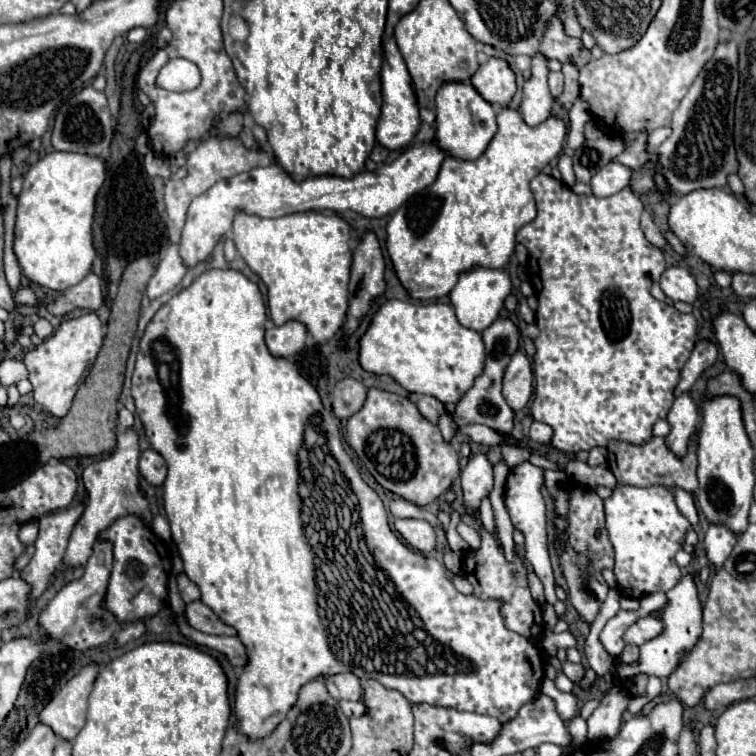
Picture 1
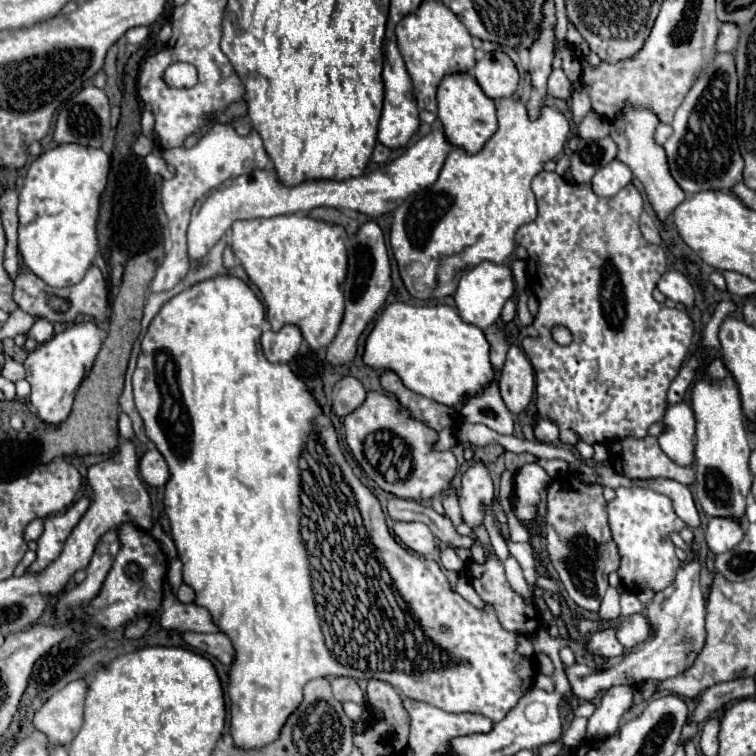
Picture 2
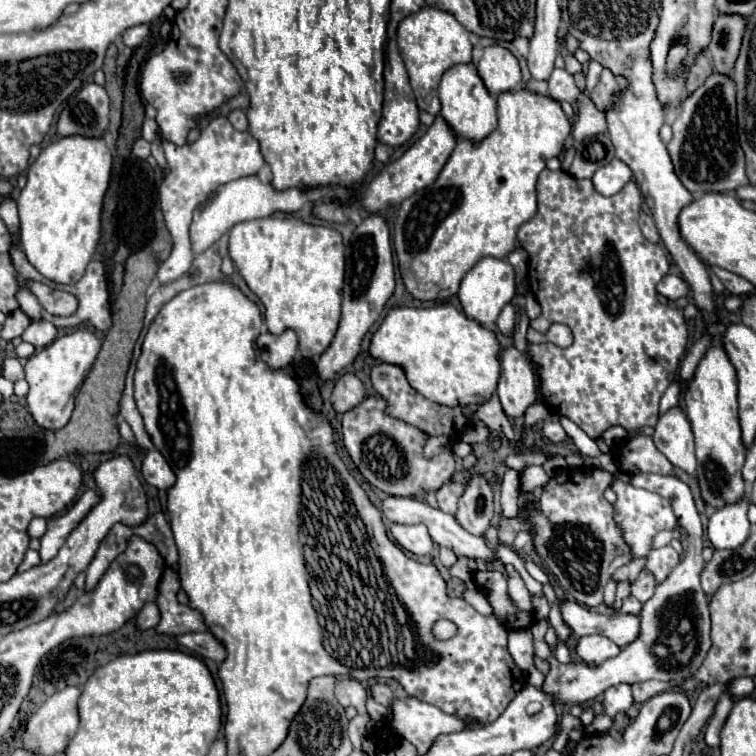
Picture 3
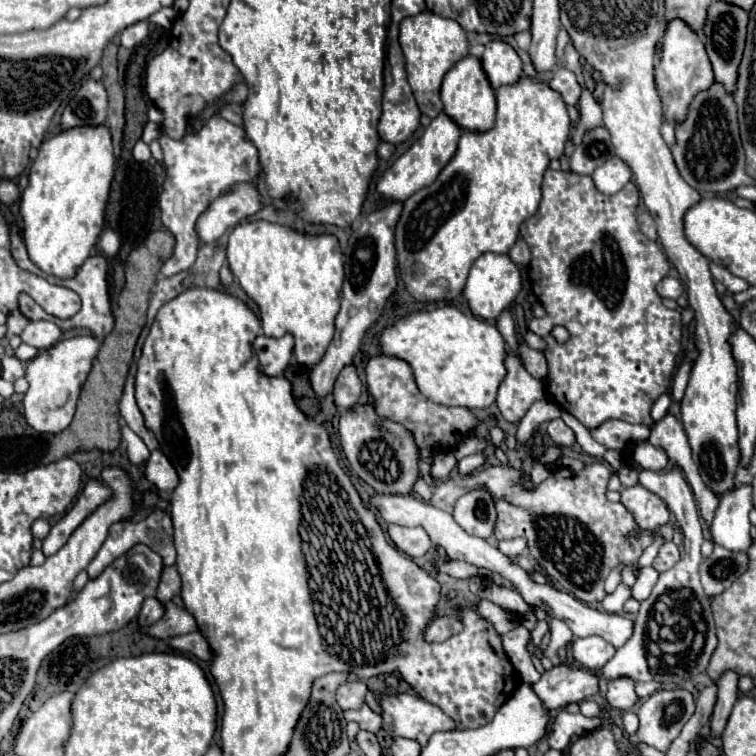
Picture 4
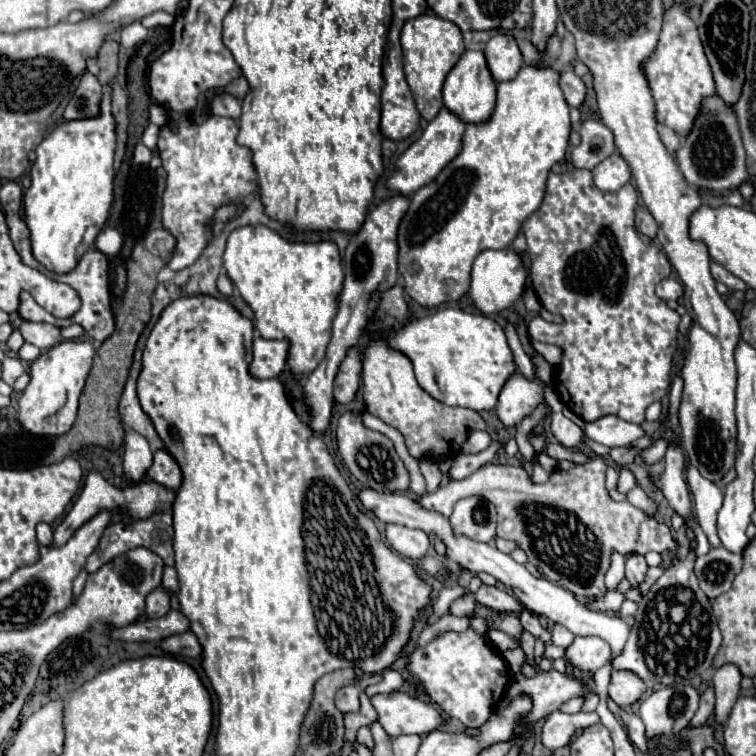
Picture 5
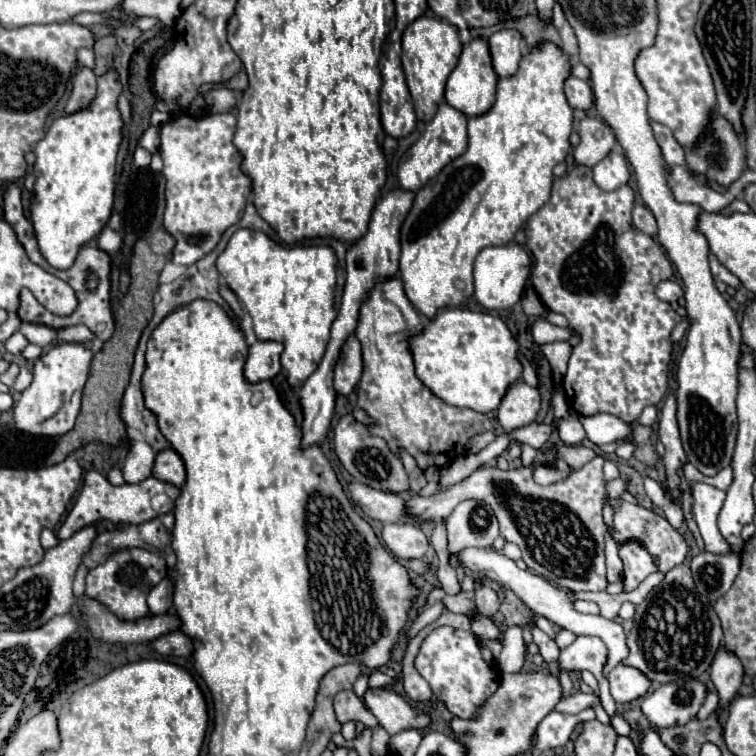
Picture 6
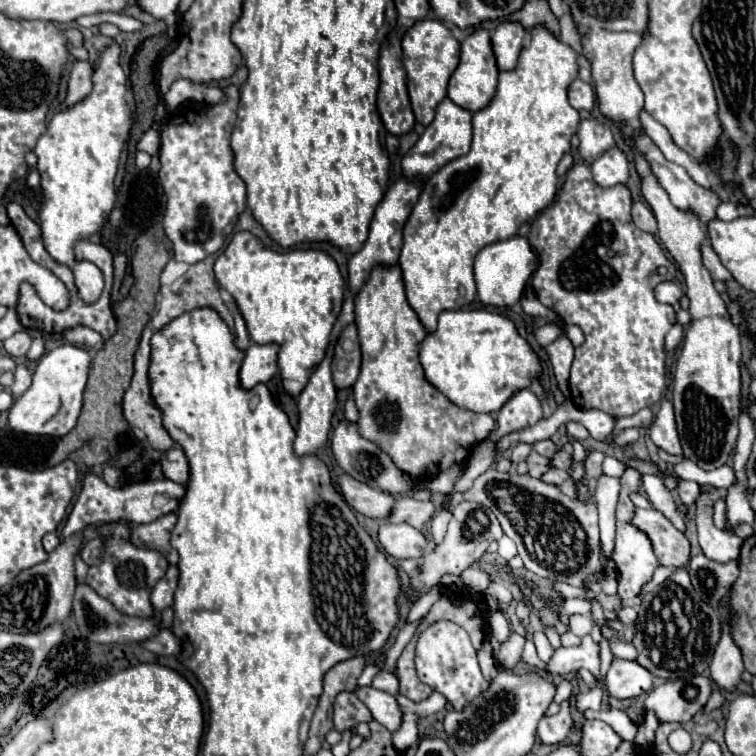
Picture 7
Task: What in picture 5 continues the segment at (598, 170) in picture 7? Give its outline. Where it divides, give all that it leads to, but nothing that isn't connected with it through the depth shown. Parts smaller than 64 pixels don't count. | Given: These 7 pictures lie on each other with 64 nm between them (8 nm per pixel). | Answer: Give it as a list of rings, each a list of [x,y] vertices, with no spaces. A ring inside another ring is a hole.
[[[618,152],[600,162],[592,170],[592,174],[594,174],[594,184],[604,192],[616,192],[630,180],[630,168]]]

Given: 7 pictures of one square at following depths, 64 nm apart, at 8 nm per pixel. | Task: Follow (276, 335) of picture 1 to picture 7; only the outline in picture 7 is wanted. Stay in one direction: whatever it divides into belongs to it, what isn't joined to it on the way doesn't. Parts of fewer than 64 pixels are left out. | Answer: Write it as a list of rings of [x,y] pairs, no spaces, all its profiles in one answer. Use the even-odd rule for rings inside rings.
[[[252,344],[240,366],[240,386],[244,390],[254,388],[258,382],[268,382],[276,374],[276,344]]]

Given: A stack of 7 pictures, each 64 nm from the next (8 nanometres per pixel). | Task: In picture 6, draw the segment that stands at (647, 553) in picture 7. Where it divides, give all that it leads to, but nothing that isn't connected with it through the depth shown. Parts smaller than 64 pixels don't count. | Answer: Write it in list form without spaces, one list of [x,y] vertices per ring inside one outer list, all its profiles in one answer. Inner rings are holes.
[[[626,540],[618,544],[618,554],[624,562],[624,592],[634,590],[648,574],[658,570],[654,556],[640,540]]]

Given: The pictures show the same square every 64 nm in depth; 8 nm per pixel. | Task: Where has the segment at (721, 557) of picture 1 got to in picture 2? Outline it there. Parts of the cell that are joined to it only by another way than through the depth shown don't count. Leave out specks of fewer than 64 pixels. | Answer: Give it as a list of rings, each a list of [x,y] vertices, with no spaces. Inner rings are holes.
[[[732,516],[710,518],[706,528],[706,544],[712,550],[712,554],[732,550],[736,544],[740,544],[742,538],[744,538],[744,526],[740,518]]]

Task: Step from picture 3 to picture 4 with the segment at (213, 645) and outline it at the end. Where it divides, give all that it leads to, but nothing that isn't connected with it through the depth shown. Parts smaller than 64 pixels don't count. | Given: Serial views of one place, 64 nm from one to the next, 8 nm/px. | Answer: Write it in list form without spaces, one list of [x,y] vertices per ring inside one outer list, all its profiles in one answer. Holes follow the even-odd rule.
[[[190,632],[190,634],[170,638],[170,648],[176,652],[194,656],[198,660],[210,660],[212,658],[212,652],[210,652],[206,640],[200,636],[200,632]]]

